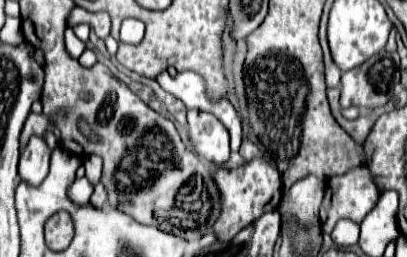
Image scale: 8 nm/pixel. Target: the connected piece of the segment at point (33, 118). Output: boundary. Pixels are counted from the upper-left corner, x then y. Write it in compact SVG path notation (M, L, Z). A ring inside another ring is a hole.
M31 113L31 115L27 117L27 121L25 121L23 131L21 131L21 147L25 147L25 143L29 141L31 135L43 137L43 133L49 131L49 129L53 129L53 125L51 125L51 121L49 121L43 113L41 113L41 115Z

